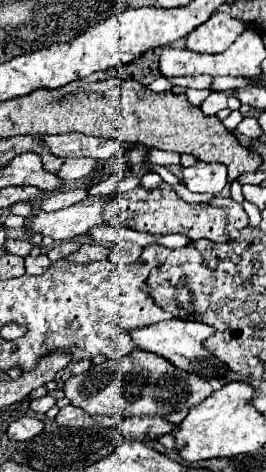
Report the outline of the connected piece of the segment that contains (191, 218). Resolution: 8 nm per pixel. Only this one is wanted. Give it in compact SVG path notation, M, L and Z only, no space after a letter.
M162 183L152 191L136 187L128 193L120 193L114 201L106 205L104 219L112 227L130 227L130 229L148 231L154 235L182 233L190 239L210 239L216 243L236 239L238 233L248 225L248 215L244 213L242 205L236 203L234 199L218 195L210 203L186 203L166 183Z

